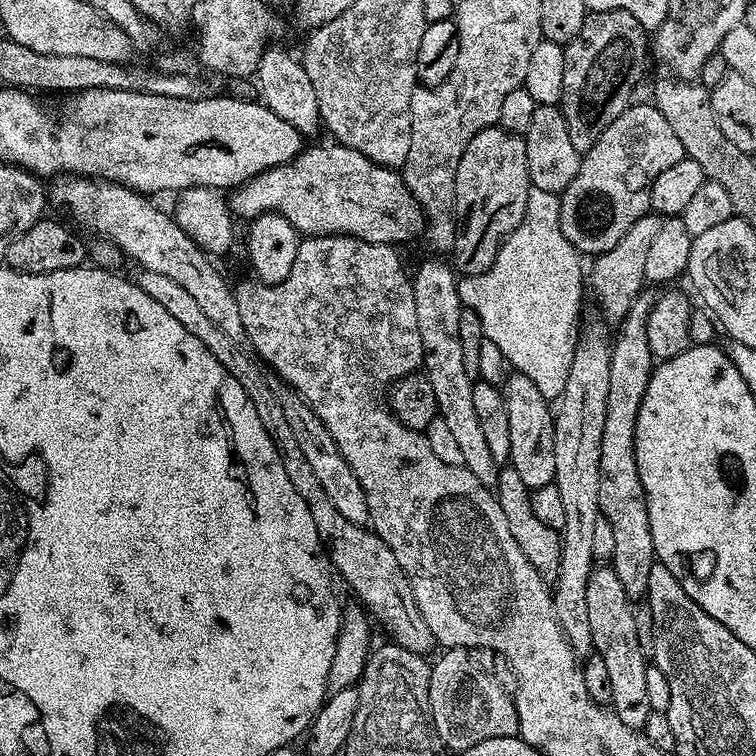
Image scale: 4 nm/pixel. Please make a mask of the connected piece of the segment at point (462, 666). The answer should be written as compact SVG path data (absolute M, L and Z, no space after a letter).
M449 648L441 653L434 660L430 674L430 710L432 725L445 749L461 754L484 739L517 735L520 727L515 699L476 669L473 653L466 648Z

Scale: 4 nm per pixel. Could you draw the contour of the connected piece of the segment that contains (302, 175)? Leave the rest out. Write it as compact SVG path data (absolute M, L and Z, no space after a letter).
M333 143L331 147L305 147L290 162L240 185L227 197L233 217L251 222L264 212L277 212L305 237L356 236L393 246L423 233L424 213L397 169L376 164L344 144Z

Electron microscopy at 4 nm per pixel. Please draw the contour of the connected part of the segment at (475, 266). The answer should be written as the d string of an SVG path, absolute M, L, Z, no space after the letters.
M493 126L470 138L456 171L456 242L450 256L457 273L477 276L491 266L504 240L526 214L529 187L523 135Z

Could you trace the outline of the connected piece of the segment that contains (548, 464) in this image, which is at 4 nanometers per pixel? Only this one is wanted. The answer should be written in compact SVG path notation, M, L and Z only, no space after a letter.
M512 374L505 379L502 385L506 414L510 422L510 454L508 460L510 467L518 470L518 478L522 478L529 490L535 490L553 483L554 474L554 408L553 405L526 378L521 374Z

